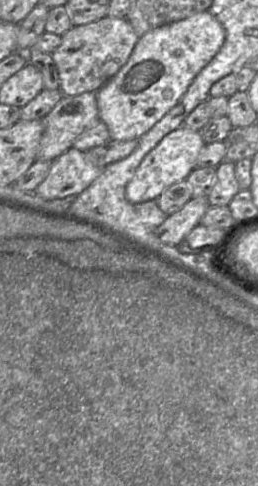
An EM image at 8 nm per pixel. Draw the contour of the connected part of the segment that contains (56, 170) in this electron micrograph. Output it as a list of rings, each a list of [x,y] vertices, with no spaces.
[[[71,147],[52,161],[48,175],[36,188],[36,192],[47,200],[77,196],[103,169],[88,160],[88,151]]]

